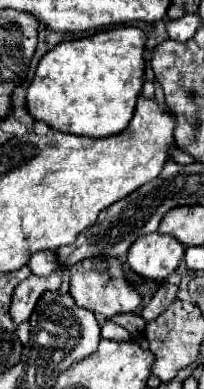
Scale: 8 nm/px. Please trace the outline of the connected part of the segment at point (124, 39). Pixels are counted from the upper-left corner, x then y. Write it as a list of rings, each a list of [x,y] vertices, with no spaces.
[[[131,26],[131,28],[111,28],[107,32],[99,32],[79,40],[69,40],[55,46],[41,58],[37,74],[27,90],[29,112],[35,116],[35,120],[43,120],[59,132],[89,138],[107,138],[123,132],[131,122],[137,98],[145,82],[145,42],[147,42],[145,32],[137,26]]]

